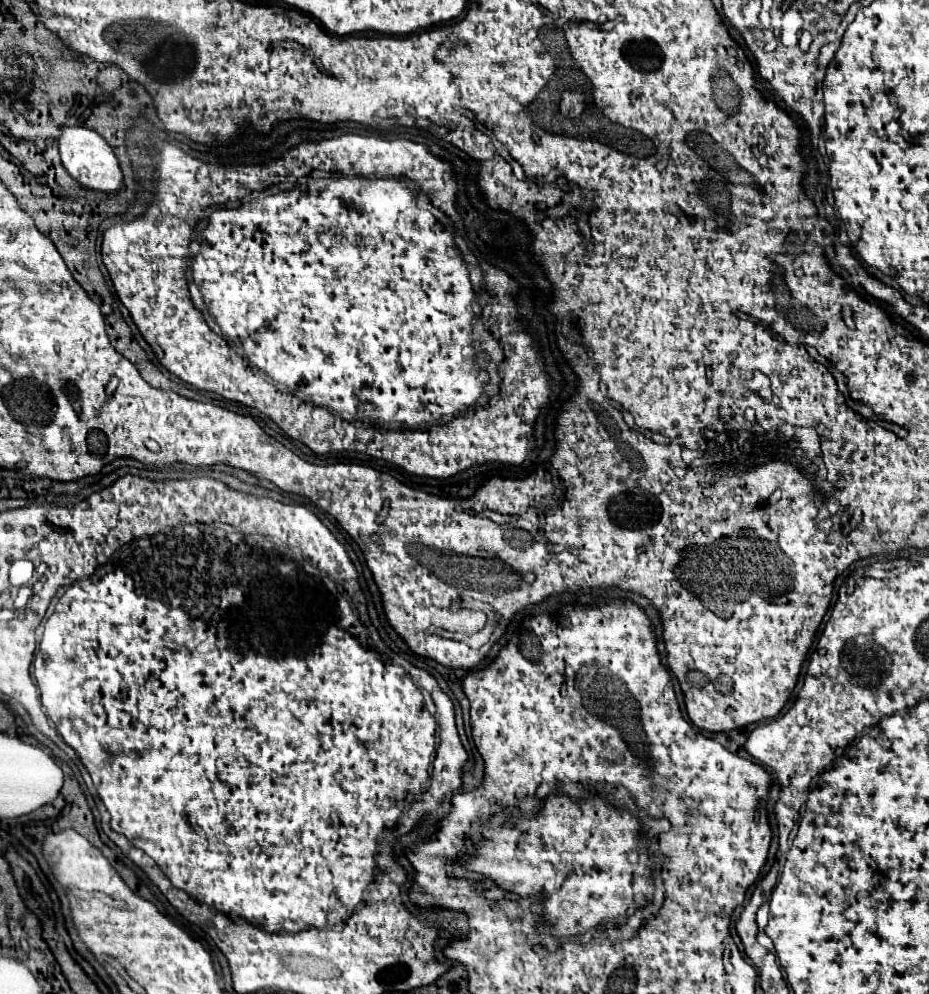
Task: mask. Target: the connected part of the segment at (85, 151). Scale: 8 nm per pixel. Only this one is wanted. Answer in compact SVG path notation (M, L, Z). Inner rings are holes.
M66 128L60 136L60 160L66 168L66 172L80 184L80 186L92 186L96 192L116 194L122 188L122 170L116 160L116 154L108 142L88 128Z

